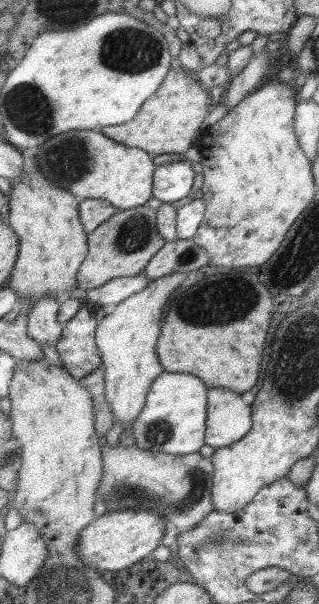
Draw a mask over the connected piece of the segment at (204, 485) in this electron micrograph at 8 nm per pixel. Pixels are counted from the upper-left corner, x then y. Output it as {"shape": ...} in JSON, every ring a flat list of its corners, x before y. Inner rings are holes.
{"shape":[[104,443,100,444,100,455,103,466,96,497,105,503,106,513,125,510,155,511,157,515,165,517,166,522,174,524,181,533,189,532,195,524,213,511,211,488,214,467,209,458,203,458,198,452,168,455,162,452,144,451,135,443,127,447,119,443,113,446]]}

